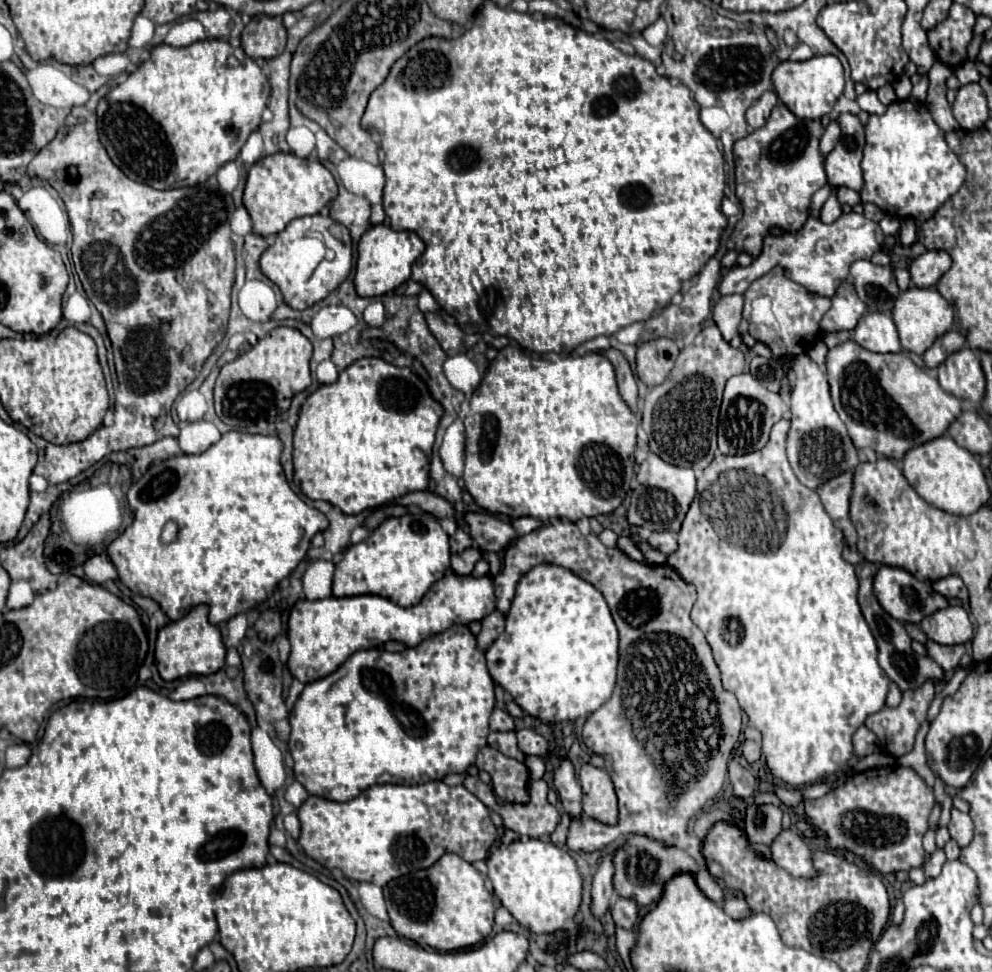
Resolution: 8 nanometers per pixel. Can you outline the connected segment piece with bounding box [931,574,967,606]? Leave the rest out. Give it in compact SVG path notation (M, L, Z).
M945 576L945 578L937 578L931 582L933 590L937 590L939 594L943 594L945 598L959 598L965 602L967 606L967 590L965 590L965 584L959 576Z

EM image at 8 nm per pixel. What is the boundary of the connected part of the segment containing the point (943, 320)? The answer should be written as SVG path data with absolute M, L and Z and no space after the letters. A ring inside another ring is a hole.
M911 286L909 290L897 296L895 308L891 314L893 314L893 322L901 338L901 348L907 352L915 352L915 354L923 354L941 334L953 328L953 306L935 288Z

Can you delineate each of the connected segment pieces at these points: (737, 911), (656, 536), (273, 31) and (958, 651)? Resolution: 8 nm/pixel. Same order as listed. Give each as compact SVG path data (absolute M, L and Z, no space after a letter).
M729 898L723 902L723 910L725 914L729 914L731 918L745 918L751 914L747 902L743 898Z
M653 532L649 536L649 546L669 556L671 552L677 550L677 540L675 540L675 534L669 534L669 532Z
M265 14L253 16L241 34L241 48L253 60L275 58L285 48L287 34L281 18L271 18Z
M927 642L927 652L945 672L951 672L951 670L959 668L959 660L965 654L965 648L963 646L941 646L937 642Z

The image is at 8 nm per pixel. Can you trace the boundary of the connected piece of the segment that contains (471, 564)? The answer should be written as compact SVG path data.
M467 548L461 554L451 556L451 568L457 574L471 574L475 568L475 562L481 558L481 550L477 548Z

